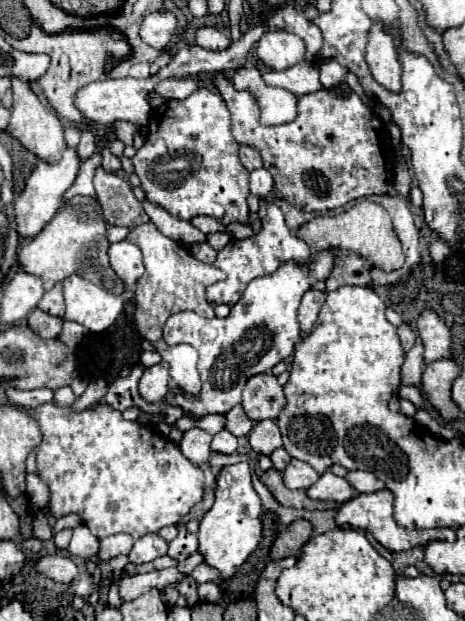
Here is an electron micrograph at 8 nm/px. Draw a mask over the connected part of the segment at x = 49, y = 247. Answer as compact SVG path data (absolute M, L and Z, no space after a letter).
M77 195L65 201L57 211L57 215L41 229L41 233L35 235L27 245L23 245L17 251L17 263L21 271L41 277L45 291L53 289L53 285L63 281L65 277L77 273L79 277L93 281L101 289L119 295L125 291L125 285L109 265L109 257L107 257L109 241L105 231L107 231L107 223L103 219L101 205L91 197Z

